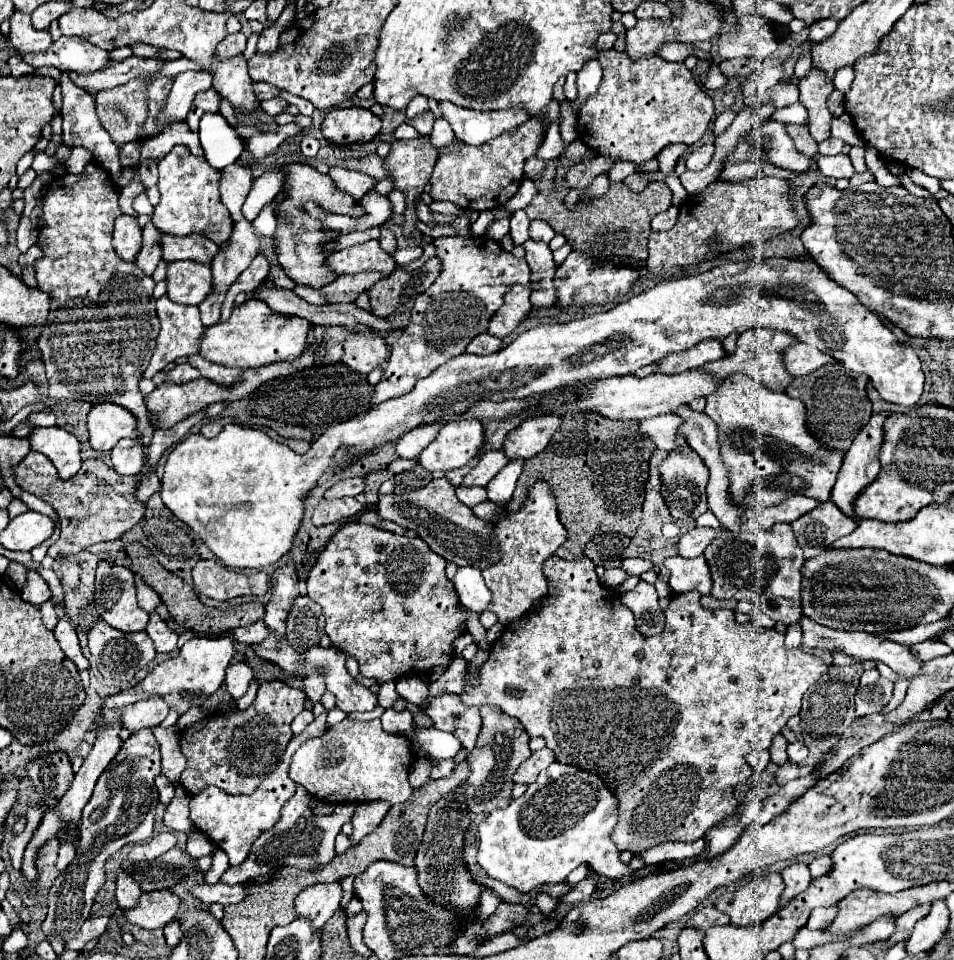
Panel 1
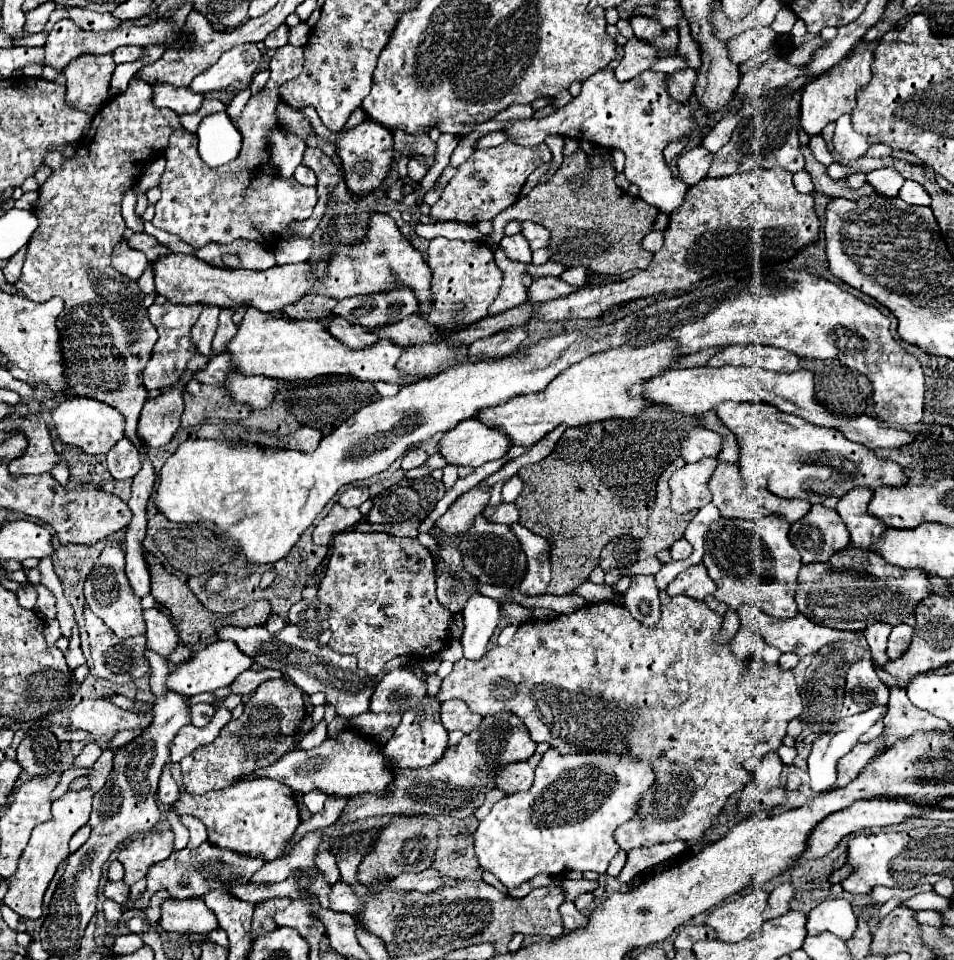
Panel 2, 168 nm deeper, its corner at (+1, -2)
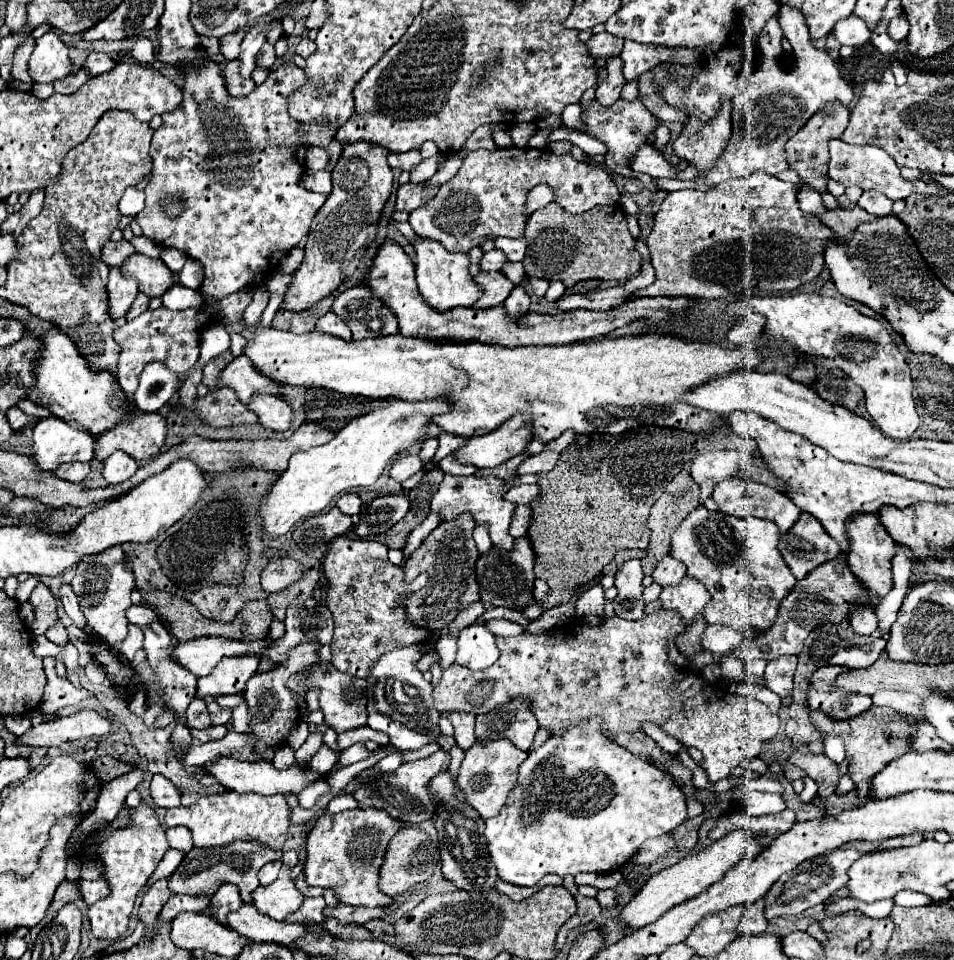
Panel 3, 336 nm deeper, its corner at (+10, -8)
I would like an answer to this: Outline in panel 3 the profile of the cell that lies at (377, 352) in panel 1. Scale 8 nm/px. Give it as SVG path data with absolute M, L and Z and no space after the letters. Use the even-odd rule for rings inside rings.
M329 311L329 313L325 313L319 321L317 321L317 327L315 327L317 331L323 331L323 333L329 333L329 335L333 335L333 337L339 337L339 339L345 339L345 341L349 341L351 339L351 331L349 331L349 327L333 313L333 311Z

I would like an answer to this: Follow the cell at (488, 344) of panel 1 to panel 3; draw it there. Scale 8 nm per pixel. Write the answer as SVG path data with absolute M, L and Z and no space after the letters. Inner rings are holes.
M517 285L513 289L513 293L509 295L509 299L505 299L505 303L503 303L505 313L509 315L509 319L521 319L529 311L529 305L531 305L531 299L525 293L523 285Z

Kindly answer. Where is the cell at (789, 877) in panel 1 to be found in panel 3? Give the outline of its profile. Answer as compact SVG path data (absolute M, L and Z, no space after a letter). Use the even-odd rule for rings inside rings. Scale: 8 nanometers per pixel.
M759 899L745 907L745 913L741 917L739 933L741 935L759 935L765 933L767 919L765 919L765 899Z

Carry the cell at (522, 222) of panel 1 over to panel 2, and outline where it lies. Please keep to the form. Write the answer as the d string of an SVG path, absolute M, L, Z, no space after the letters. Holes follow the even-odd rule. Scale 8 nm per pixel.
M522 233L512 235L512 237L502 237L500 249L502 249L502 251L506 253L506 257L510 257L512 261L530 263L530 259L532 259L532 251L530 251L528 241L524 239Z

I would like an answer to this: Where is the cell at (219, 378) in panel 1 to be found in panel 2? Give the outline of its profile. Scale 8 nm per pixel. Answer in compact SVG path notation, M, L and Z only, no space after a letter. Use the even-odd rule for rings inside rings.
M232 373L230 381L224 387L232 393L236 401L248 403L254 409L266 409L274 401L278 381L270 377L246 377L242 373Z

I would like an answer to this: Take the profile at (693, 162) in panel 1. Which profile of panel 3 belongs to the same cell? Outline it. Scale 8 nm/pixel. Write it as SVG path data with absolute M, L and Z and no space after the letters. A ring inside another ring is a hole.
M645 145L641 147L641 151L637 153L637 157L631 163L631 169L637 173L647 173L651 177L665 177L665 179L677 179L677 175L681 173L681 169L673 163L669 163L663 153L659 153L657 149L653 149L653 145Z

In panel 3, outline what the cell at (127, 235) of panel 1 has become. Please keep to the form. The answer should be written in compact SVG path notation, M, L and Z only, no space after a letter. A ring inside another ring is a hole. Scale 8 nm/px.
M111 267L107 293L109 293L109 303L111 303L111 315L113 319L117 319L131 309L133 299L137 295L137 279L125 275L121 267Z

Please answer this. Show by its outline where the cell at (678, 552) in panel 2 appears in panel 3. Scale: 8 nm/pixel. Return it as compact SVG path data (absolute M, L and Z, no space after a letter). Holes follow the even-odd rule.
M665 555L665 557L657 563L657 567L655 567L655 571L653 571L653 581L659 583L661 587L677 585L677 583L683 579L685 571L687 571L685 563L681 563L679 559L675 559L675 557L671 557L671 555Z

